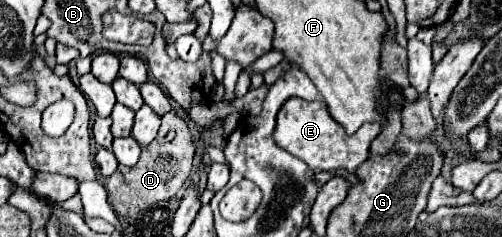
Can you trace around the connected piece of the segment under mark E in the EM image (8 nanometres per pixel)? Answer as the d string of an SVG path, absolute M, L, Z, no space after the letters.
M298 97L288 99L282 109L278 111L278 123L274 131L274 139L280 147L290 151L294 157L302 159L310 165L314 171L336 171L340 167L348 169L350 173L356 173L358 165L362 165L370 155L370 143L380 135L382 125L380 123L368 123L362 125L354 135L346 135L344 127L338 125L324 101L304 101Z

